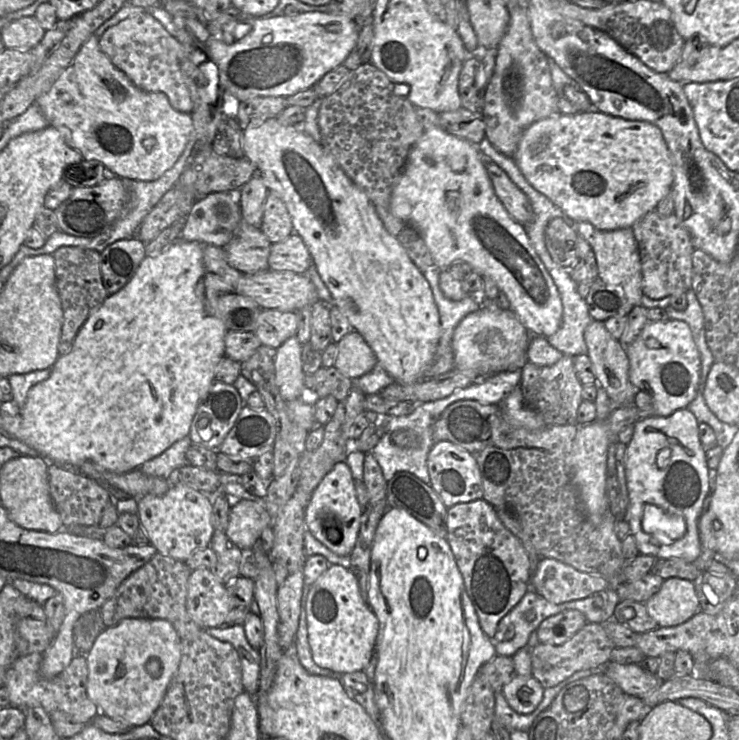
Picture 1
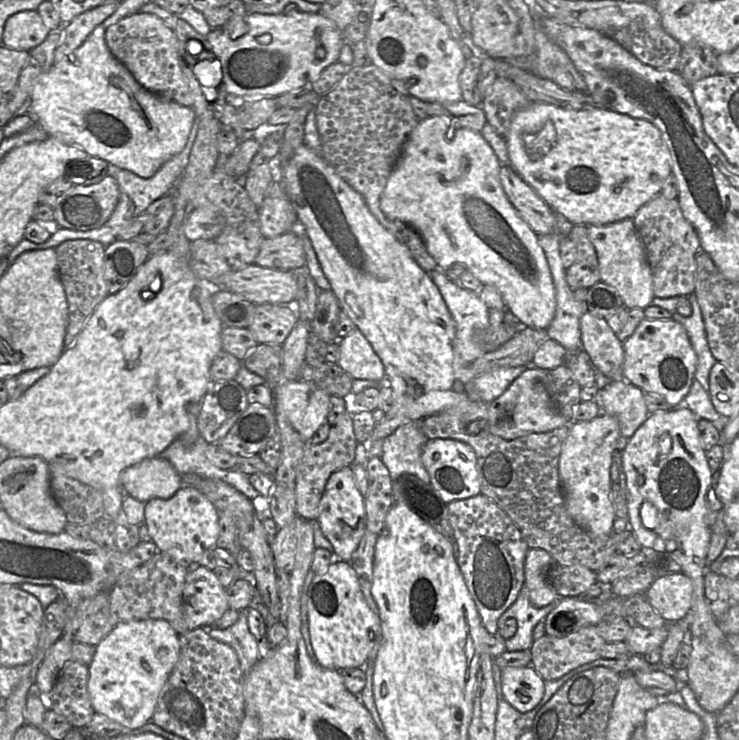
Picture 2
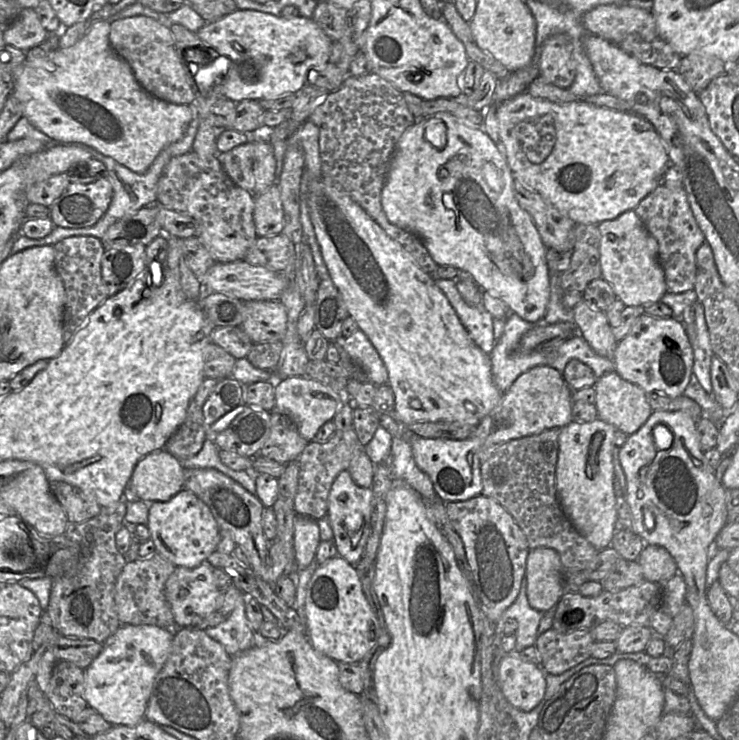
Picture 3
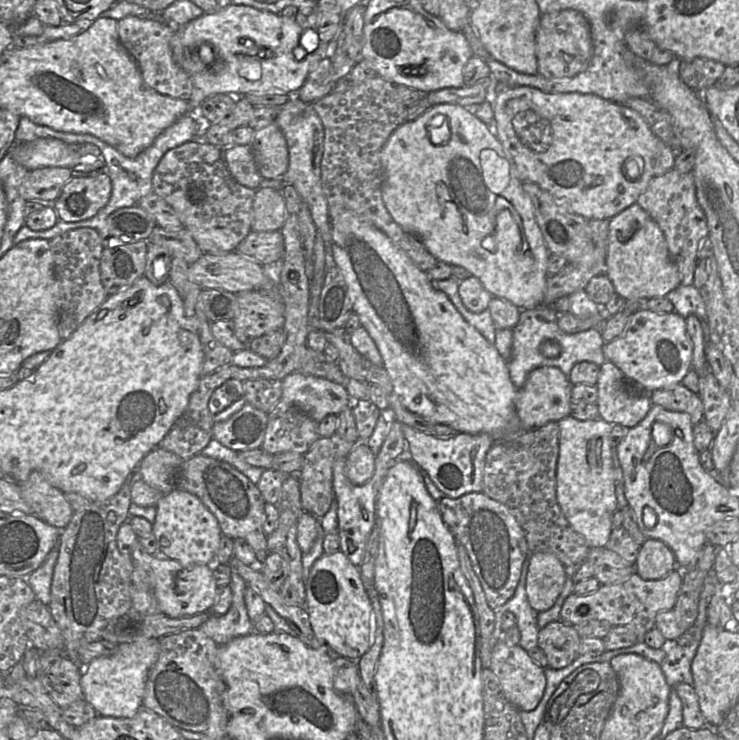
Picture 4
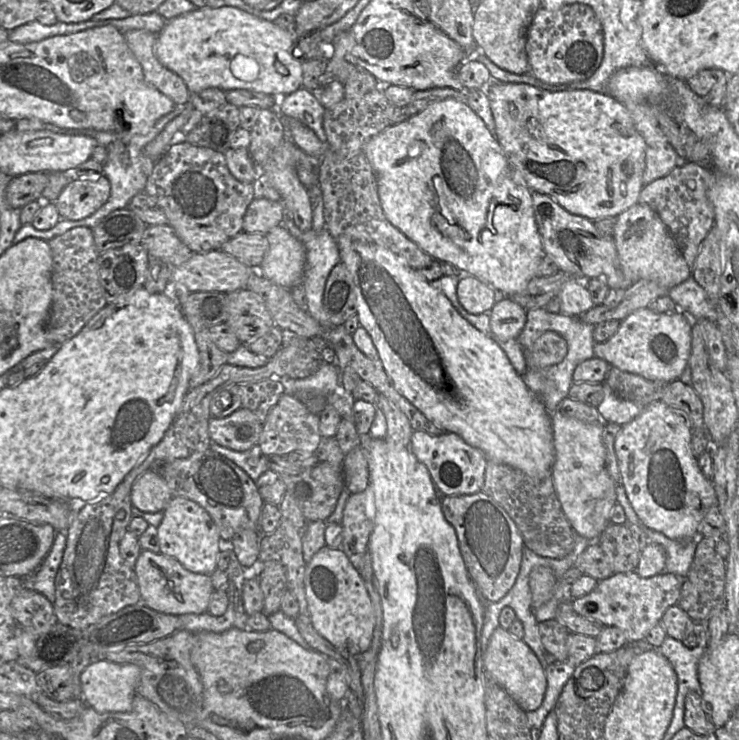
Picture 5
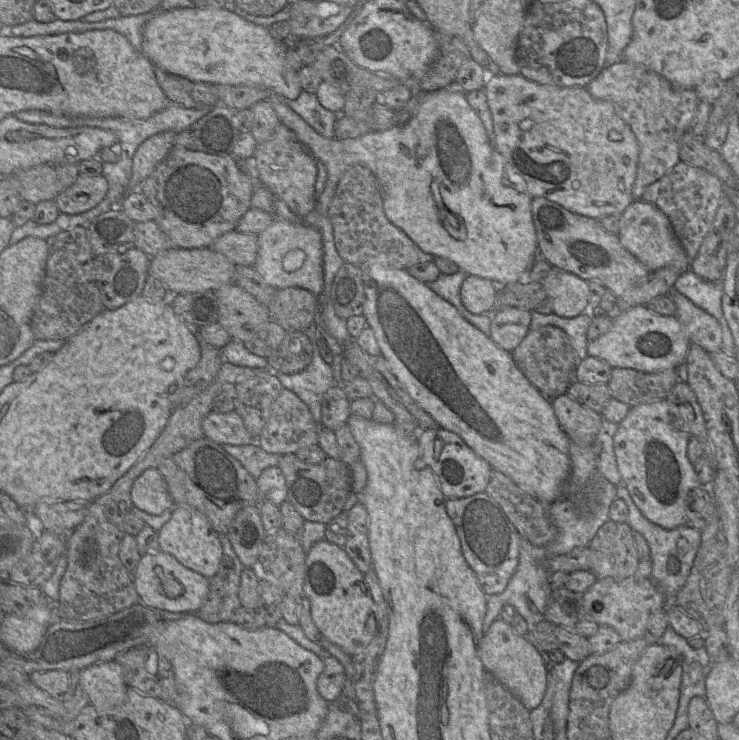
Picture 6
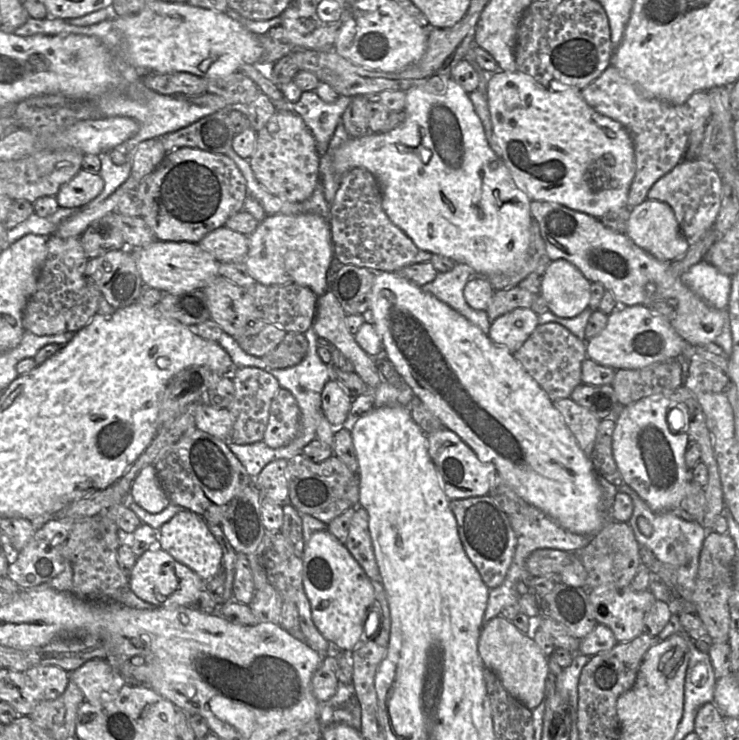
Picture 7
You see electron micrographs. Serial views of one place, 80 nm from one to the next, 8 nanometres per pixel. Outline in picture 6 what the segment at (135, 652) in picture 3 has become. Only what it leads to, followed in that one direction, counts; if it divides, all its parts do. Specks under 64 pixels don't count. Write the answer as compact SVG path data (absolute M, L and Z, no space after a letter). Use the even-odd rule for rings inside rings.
M115 661L93 664L81 671L80 683L89 704L97 709L111 709L122 704L128 686L120 664Z

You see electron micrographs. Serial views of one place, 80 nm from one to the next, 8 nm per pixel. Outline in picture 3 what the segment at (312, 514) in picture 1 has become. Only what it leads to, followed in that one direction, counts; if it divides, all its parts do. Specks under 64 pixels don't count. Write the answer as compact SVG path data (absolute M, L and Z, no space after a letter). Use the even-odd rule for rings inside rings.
M343 470L338 474L330 489L327 517L333 530L333 540L337 547L337 555L353 566L363 557L370 534L372 497L371 488L358 486L348 470Z

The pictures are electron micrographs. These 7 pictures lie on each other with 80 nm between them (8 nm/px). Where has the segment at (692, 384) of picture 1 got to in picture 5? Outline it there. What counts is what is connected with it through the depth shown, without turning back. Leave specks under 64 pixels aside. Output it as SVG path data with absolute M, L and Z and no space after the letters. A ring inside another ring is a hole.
M641 308L620 322L617 332L605 342L594 344L594 357L605 360L611 367L666 383L679 379L691 355L691 327L693 319L677 310L656 313Z

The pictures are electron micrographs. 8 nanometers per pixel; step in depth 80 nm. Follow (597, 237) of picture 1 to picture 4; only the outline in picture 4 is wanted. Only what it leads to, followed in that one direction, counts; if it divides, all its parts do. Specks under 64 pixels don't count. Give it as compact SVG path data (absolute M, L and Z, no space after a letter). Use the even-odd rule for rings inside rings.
M638 202L610 220L605 274L625 300L666 297L681 285L680 272L670 257L661 228Z

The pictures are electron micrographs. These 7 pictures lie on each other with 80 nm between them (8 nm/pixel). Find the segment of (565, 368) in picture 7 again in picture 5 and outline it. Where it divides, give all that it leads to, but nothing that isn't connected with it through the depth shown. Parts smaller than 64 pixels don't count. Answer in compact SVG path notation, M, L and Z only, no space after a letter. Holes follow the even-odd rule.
M554 331L544 332L526 351L527 368L545 369L563 361L567 354L567 342Z

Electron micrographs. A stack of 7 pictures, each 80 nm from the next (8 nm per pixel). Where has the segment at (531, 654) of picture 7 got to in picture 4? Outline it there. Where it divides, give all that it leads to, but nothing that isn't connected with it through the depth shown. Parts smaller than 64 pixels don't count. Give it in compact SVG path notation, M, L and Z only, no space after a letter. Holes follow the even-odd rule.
M499 640L492 651L490 670L498 678L506 699L519 711L532 711L538 706L546 688L544 668L538 666L521 646L507 645Z

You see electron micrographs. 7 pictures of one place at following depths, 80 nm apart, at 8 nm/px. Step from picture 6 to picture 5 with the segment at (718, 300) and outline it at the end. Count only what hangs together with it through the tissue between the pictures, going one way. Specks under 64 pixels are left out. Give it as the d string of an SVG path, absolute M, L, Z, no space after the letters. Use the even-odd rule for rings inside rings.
M691 275L684 282L671 288L667 295L676 303L678 310L693 320L707 319L712 323L717 321L717 312L709 302L705 290Z

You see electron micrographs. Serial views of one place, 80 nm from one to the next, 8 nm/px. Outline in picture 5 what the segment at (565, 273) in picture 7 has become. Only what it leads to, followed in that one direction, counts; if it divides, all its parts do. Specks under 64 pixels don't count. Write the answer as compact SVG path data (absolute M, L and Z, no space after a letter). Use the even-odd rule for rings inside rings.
M570 278L561 288L558 297L560 313L567 316L580 316L595 306L585 282L577 278Z

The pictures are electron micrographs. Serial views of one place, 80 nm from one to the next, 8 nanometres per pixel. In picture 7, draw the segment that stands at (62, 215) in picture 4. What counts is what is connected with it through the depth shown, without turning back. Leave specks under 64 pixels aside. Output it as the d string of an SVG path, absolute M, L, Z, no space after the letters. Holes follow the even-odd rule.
M80 170L69 182L63 185L56 195L59 207L75 208L89 203L104 188L99 174Z

